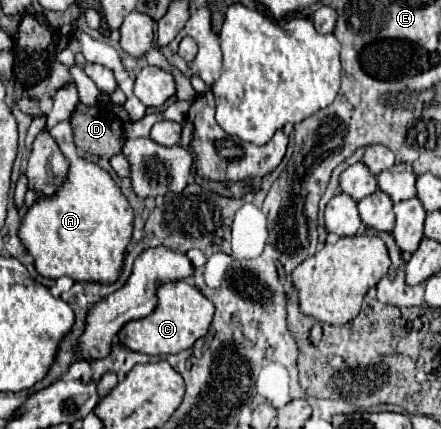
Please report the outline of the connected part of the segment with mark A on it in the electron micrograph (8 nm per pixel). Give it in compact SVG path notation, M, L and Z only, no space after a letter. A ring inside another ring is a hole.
M71 120L59 122L49 132L69 158L71 168L65 184L53 198L39 198L27 210L19 238L35 258L35 270L45 278L57 280L69 276L73 282L113 284L123 272L125 252L133 232L133 210L103 168L78 156Z

